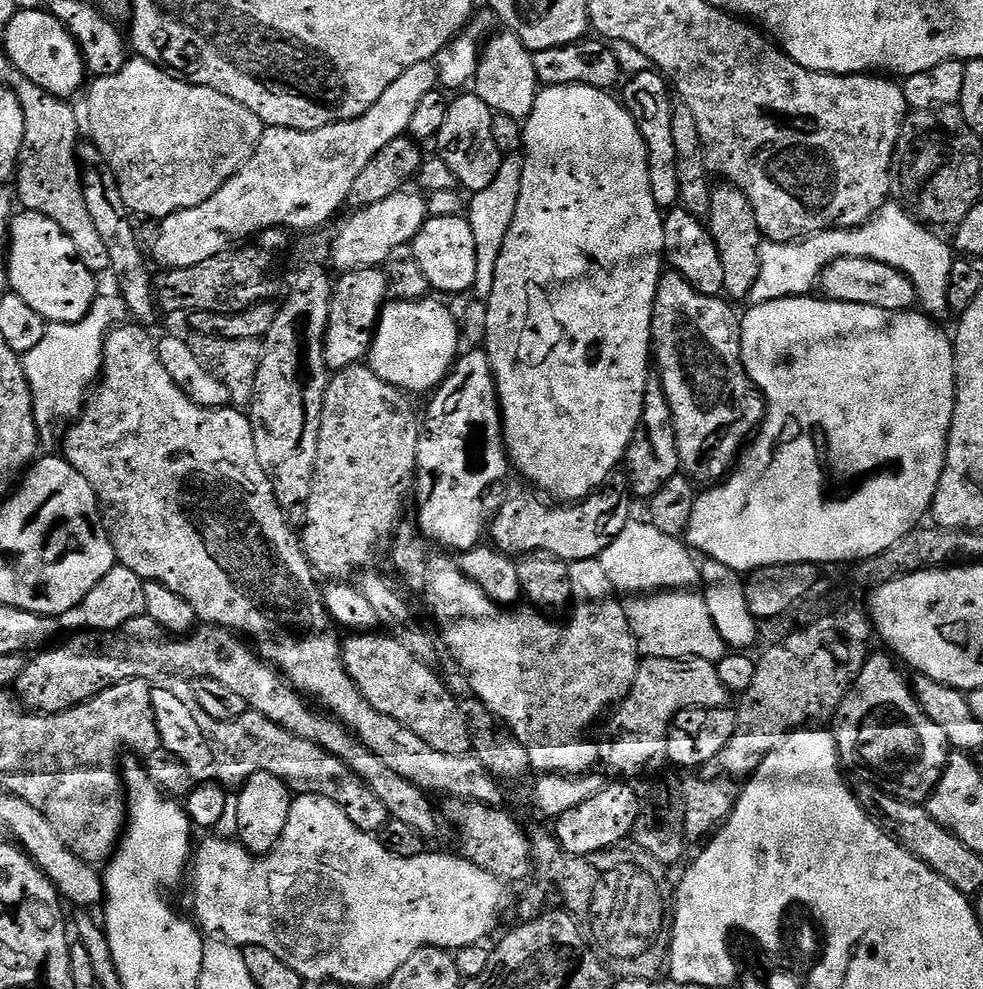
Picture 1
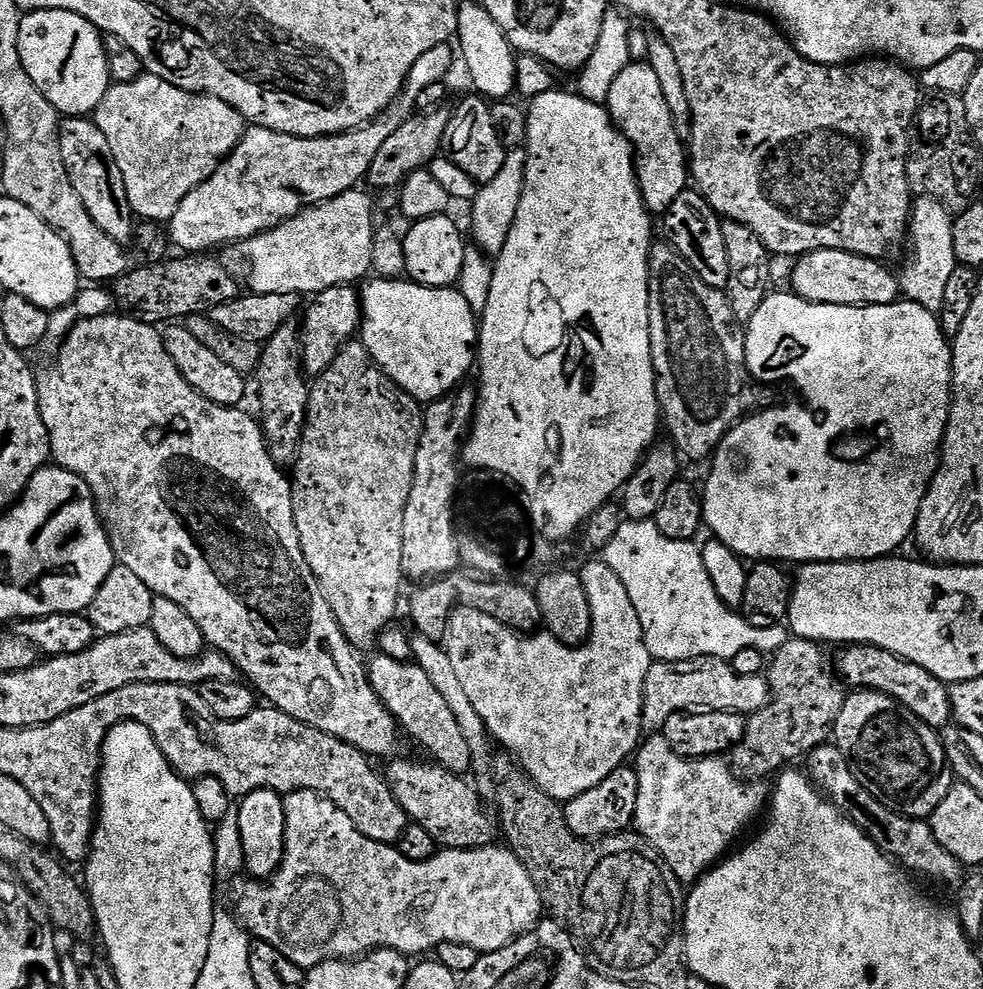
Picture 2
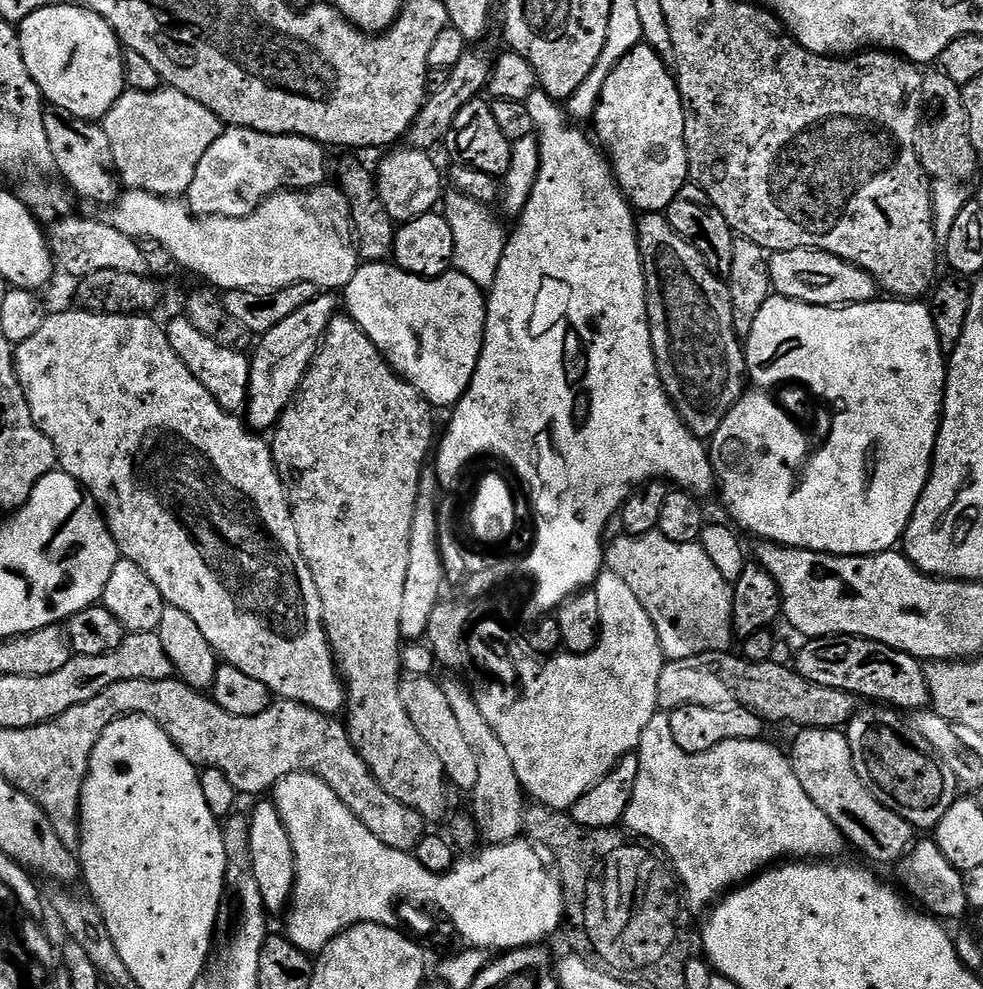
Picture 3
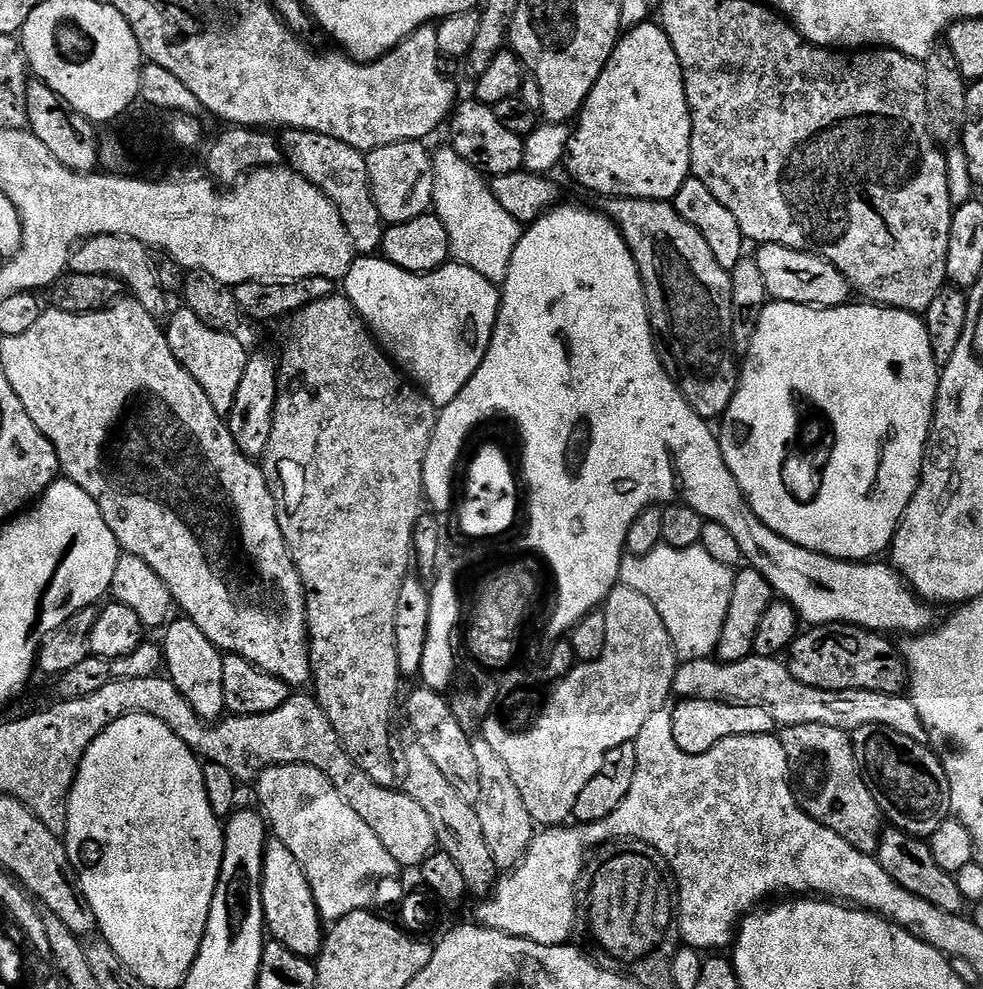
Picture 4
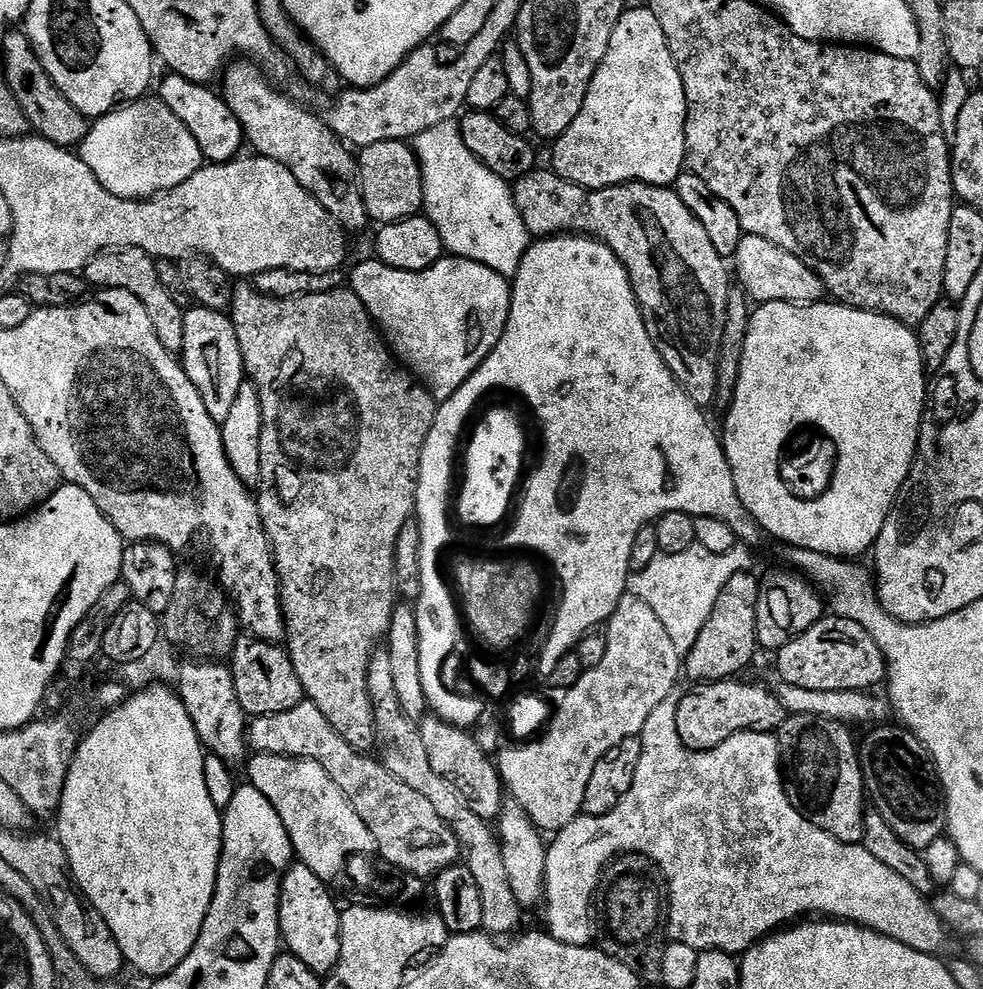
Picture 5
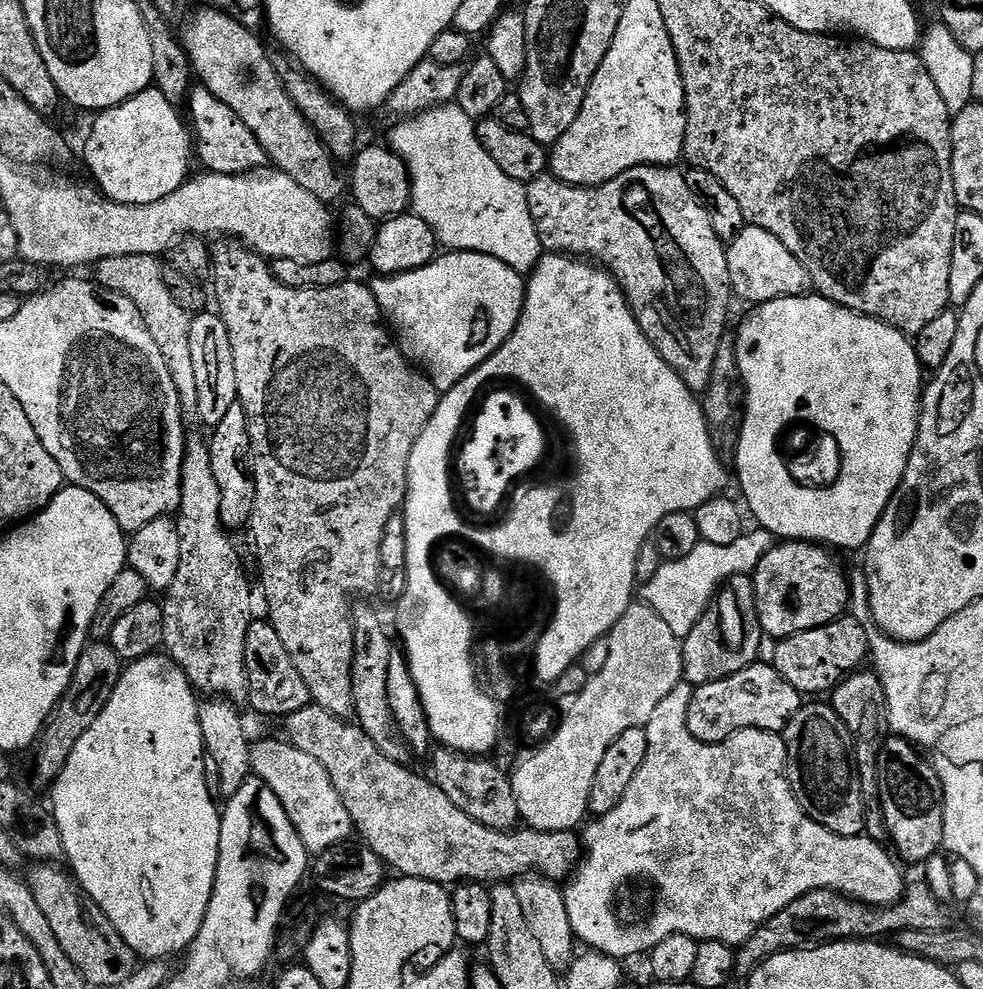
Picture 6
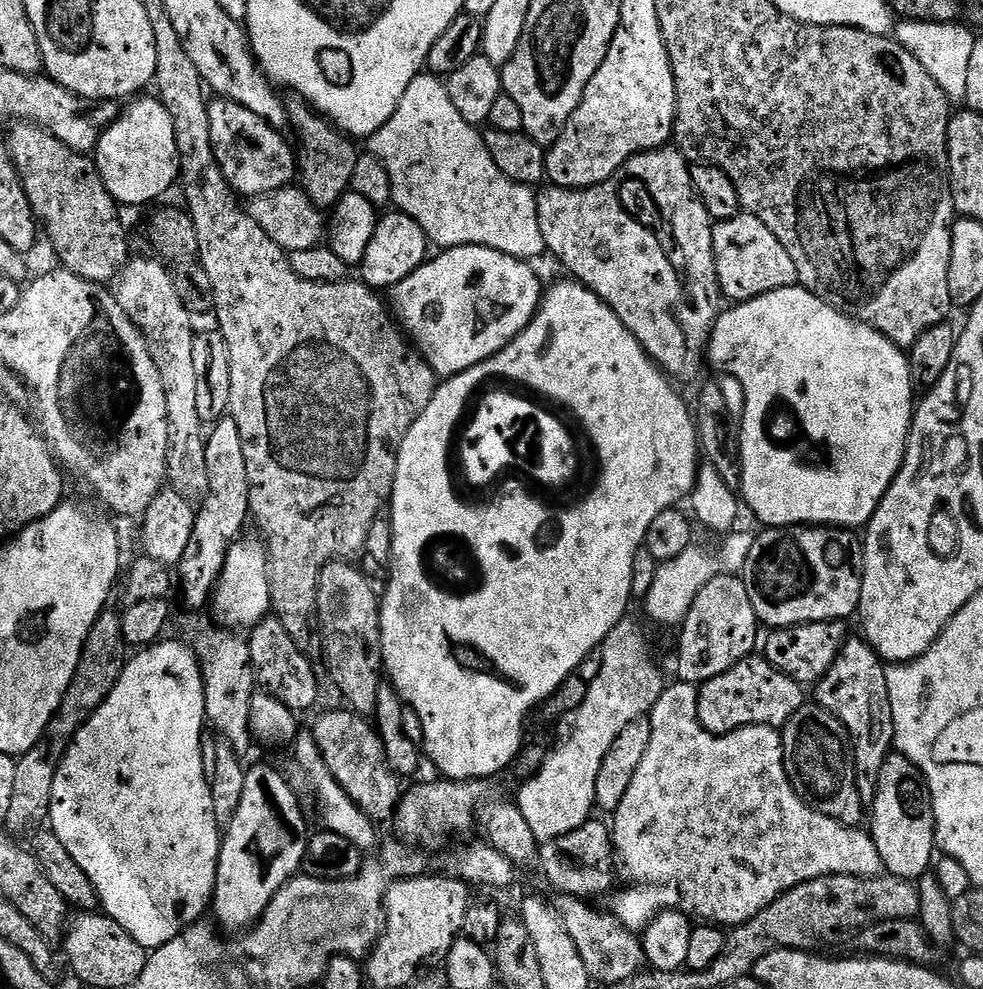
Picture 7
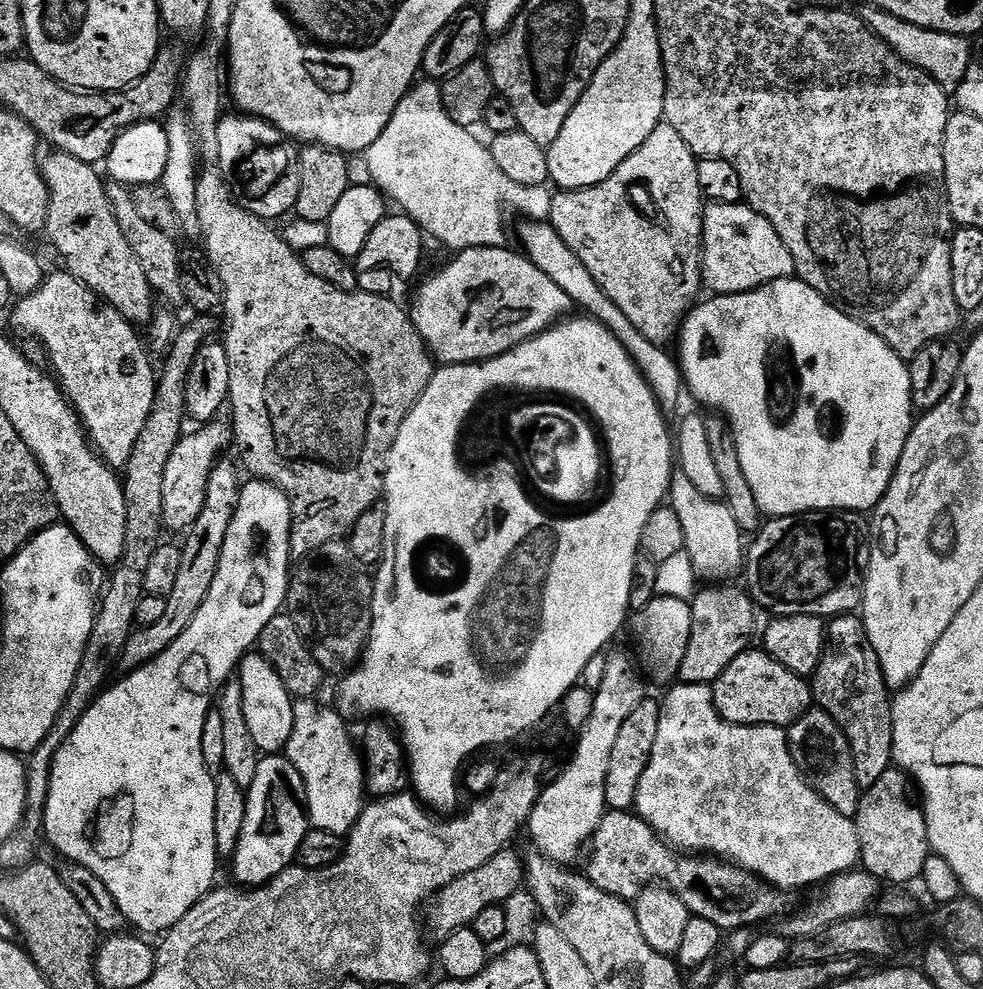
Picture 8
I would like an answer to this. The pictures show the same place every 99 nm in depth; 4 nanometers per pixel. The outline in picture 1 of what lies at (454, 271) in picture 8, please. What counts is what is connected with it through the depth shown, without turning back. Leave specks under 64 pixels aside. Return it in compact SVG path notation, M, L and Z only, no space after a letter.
M393 299L385 303L366 357L368 367L382 378L382 382L393 384L405 394L431 393L448 377L462 352L460 324L457 313L455 316L440 300L443 299Z

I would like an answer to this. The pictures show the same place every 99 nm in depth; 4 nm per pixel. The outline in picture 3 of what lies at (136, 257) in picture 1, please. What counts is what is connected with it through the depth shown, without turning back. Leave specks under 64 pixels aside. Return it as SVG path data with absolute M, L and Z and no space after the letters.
M45 107L44 125L51 163L56 163L60 176L80 196L96 204L111 206L120 199L122 185L114 166L114 154L110 154L110 138L103 127L91 120L72 116L60 108Z

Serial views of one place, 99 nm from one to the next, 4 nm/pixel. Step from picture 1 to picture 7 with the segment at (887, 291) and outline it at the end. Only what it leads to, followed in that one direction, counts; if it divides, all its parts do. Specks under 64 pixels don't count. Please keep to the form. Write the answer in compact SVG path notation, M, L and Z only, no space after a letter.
M741 212L732 219L717 221L712 227L712 237L715 270L721 295L727 301L740 303L764 293L794 288L800 284L798 266L794 266L794 258L790 258L786 246L778 242L770 228L756 215Z

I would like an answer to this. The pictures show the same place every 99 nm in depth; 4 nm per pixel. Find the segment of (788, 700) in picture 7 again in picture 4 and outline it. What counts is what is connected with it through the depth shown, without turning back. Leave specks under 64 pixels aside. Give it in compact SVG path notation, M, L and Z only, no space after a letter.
M680 700L677 705L672 708L674 742L686 754L706 754L718 742L735 736L770 736L778 728L776 719L762 706L725 704L722 700Z

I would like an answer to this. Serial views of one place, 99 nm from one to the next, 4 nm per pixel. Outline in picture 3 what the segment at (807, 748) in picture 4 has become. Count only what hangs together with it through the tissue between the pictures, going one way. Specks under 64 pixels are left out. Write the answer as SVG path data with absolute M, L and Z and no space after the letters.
M800 728L797 733L792 752L790 748L790 759L810 802L838 826L845 841L851 847L853 844L866 859L876 864L895 865L914 843L913 826L906 818L898 818L894 810L882 806L866 790L862 778L858 778L858 770L854 770L854 754L850 754L847 735L839 728Z

